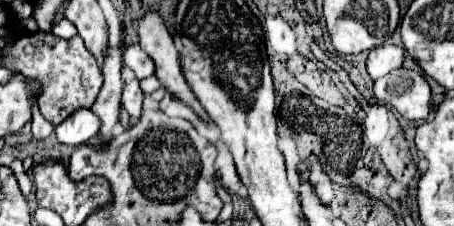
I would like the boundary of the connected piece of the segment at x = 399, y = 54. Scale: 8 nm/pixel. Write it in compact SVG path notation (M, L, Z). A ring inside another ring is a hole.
M378 46L370 52L366 60L366 70L372 80L386 76L388 72L400 68L404 62L404 50L400 46Z

